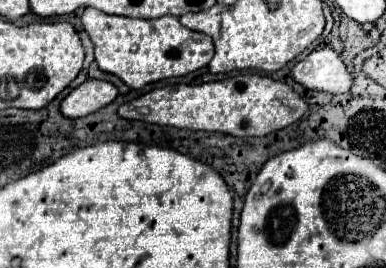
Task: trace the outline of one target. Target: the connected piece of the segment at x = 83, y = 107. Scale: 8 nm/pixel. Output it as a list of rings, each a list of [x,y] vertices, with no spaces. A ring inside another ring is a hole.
[[[87,79],[61,101],[61,113],[69,119],[85,117],[109,105],[115,97],[117,97],[115,85],[99,79]]]

